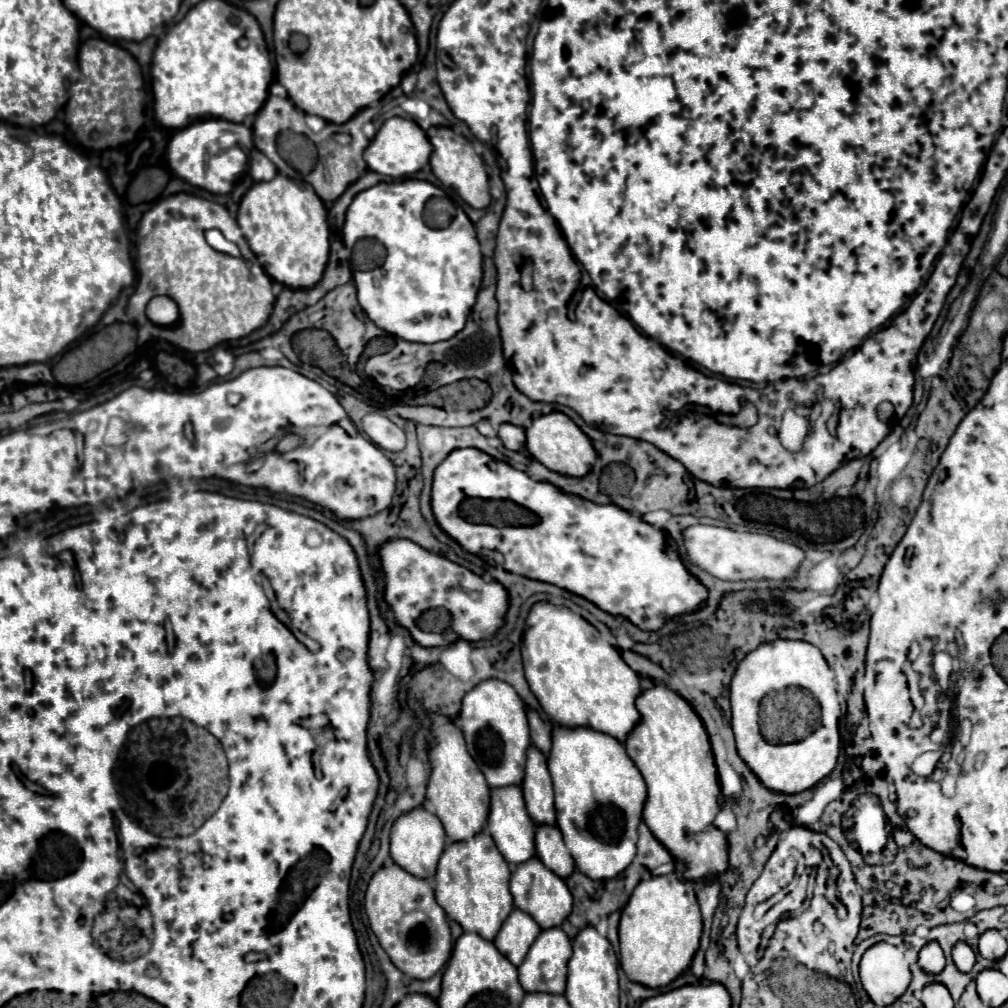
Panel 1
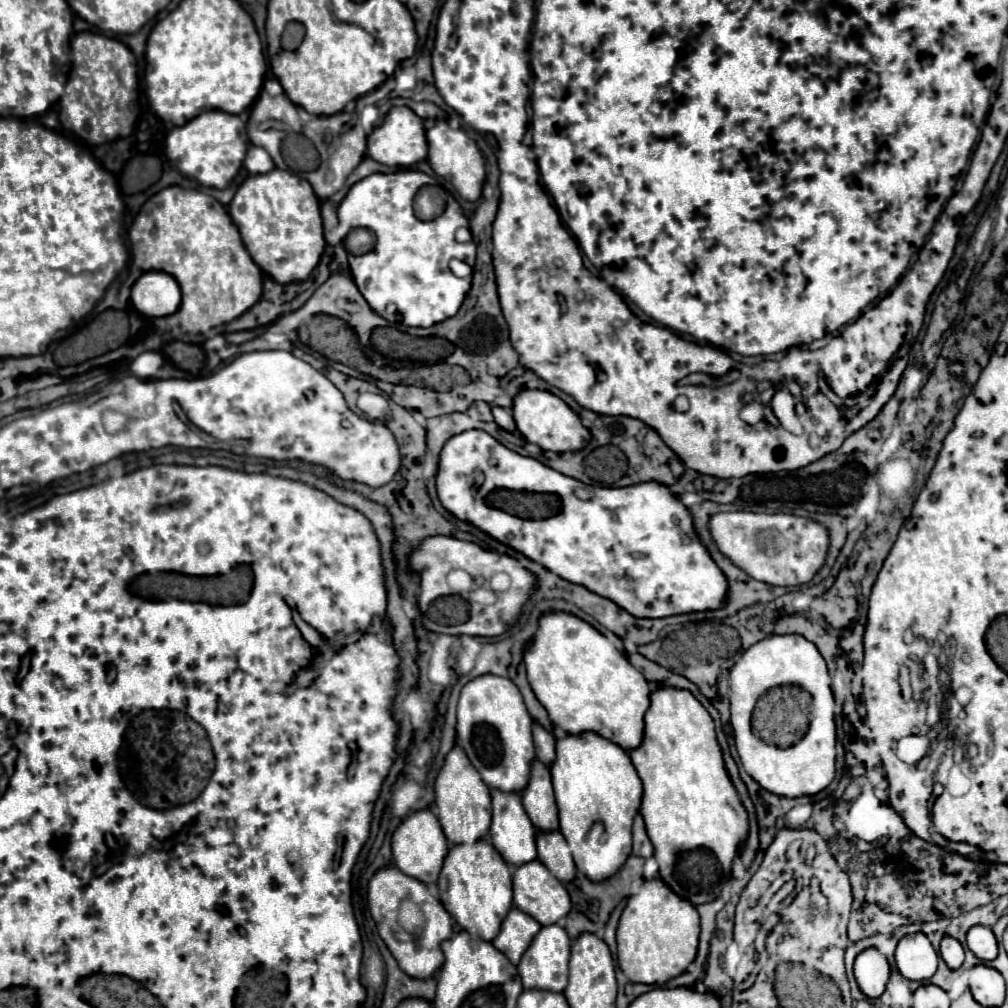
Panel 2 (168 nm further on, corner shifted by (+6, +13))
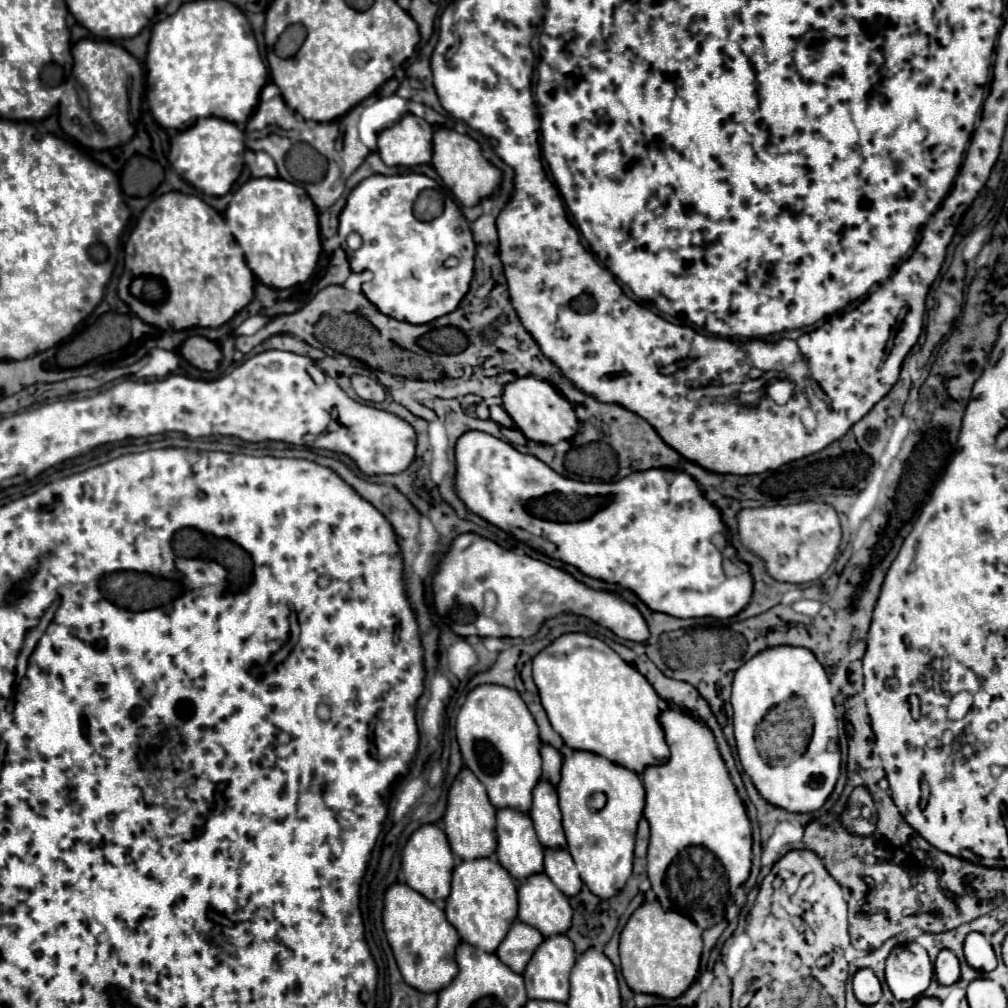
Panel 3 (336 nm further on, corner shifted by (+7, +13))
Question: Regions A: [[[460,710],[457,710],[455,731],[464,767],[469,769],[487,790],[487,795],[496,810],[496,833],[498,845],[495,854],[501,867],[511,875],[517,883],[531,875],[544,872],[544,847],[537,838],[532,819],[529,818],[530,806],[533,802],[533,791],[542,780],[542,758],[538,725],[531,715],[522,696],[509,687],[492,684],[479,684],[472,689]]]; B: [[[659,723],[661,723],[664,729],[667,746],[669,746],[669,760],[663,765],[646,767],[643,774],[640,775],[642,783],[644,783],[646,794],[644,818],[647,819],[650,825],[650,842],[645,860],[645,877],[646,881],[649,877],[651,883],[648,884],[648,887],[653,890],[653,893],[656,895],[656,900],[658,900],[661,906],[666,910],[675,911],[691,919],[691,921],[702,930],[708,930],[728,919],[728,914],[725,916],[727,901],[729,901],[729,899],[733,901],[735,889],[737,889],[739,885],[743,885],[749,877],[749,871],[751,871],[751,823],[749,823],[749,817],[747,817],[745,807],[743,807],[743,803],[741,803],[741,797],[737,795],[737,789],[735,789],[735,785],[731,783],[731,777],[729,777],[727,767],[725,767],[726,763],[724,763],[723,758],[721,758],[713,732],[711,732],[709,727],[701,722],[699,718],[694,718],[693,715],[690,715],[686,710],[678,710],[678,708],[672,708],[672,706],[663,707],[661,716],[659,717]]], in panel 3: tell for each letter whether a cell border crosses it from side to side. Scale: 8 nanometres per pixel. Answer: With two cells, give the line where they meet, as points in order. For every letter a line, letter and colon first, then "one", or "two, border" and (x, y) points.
A: two, border (496, 810), (501, 807), (512, 807), (515, 810), (528, 814)
B: one

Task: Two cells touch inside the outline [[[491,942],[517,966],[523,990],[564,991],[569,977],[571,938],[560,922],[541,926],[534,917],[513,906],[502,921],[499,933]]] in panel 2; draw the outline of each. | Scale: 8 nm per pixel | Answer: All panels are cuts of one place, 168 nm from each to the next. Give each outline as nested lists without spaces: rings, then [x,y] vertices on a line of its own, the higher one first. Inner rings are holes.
[[[513,906],[502,921],[499,933],[491,942],[498,951],[502,951],[502,954],[510,959],[513,965],[517,966],[539,928],[541,925],[534,917]]]
[[[560,922],[541,926],[517,965],[523,990],[542,989],[563,992],[568,984],[570,951],[571,938],[563,930]]]

